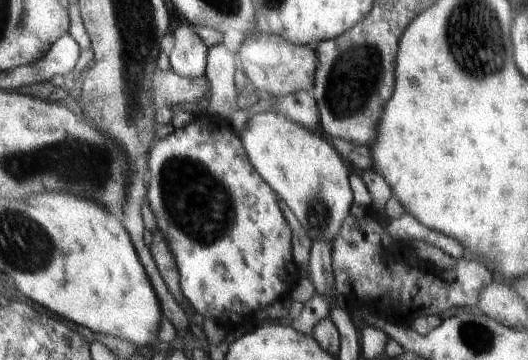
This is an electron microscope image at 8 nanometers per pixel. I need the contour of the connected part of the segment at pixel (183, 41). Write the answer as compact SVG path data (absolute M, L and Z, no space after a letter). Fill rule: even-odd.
M178 26L173 30L174 48L168 55L172 71L186 78L204 77L206 70L206 46L188 26Z

